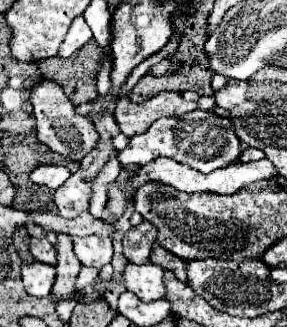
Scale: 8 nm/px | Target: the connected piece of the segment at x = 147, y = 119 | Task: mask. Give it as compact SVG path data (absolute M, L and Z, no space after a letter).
M159 92L141 104L133 104L129 96L123 96L117 102L115 118L125 136L135 136L149 130L149 126L161 116L181 116L195 108L197 102L187 102L179 92Z

